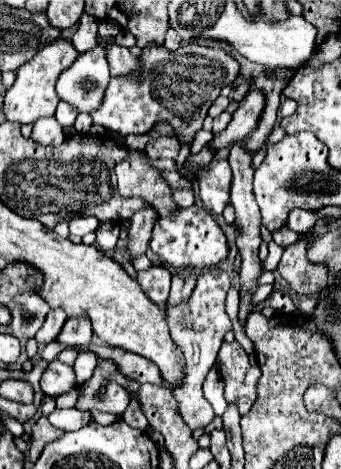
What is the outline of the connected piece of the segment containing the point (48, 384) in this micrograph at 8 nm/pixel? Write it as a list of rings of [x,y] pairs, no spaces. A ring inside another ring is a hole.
[[[52,361],[40,379],[40,387],[44,391],[44,395],[64,395],[74,387],[74,371],[72,367],[60,363],[60,361]]]

